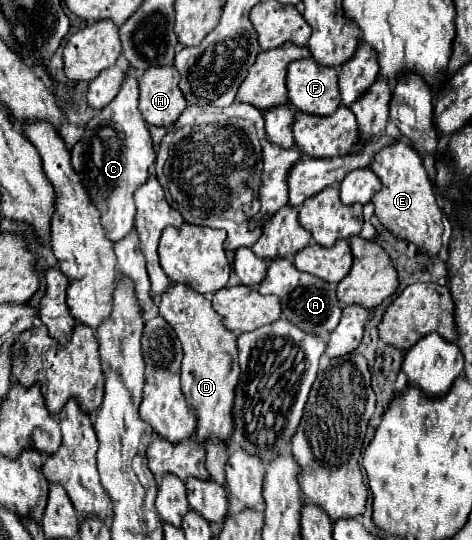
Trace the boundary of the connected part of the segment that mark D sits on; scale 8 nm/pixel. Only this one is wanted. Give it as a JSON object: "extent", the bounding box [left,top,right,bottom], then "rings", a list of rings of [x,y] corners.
{"extent":[159,284,239,442],"rings":[[[171,284],[159,298],[159,314],[173,326],[183,344],[181,388],[189,406],[197,412],[197,440],[215,438],[229,442],[233,432],[233,394],[239,378],[237,366],[237,334],[225,328],[221,316],[213,310],[211,300],[185,284]]]}

